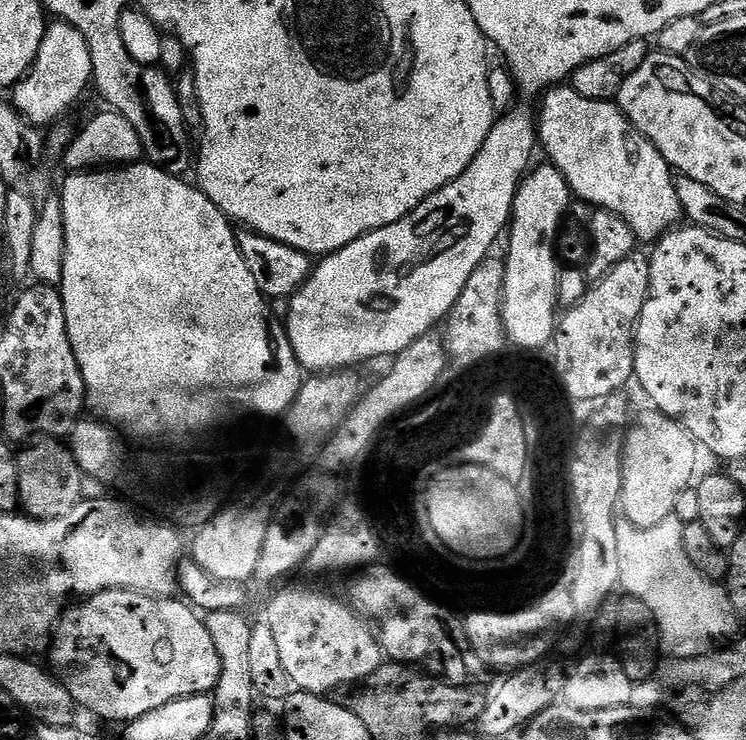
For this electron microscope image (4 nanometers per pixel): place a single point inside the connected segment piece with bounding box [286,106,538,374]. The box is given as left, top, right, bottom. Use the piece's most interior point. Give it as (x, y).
(375, 297)

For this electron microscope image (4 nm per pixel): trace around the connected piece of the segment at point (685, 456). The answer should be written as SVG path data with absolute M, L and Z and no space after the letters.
M648 410L635 424L636 421L624 436L624 457L620 471L622 490L618 508L623 519L639 528L649 528L658 526L662 518L673 515L678 494L682 494L682 490L693 483L697 475L698 445L678 421L655 410Z

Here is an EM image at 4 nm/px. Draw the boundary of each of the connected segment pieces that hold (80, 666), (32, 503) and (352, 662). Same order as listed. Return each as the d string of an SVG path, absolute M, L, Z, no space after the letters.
M115 588L99 592L89 596L79 602L73 603L60 618L60 623L56 625L51 637L50 647L47 649L47 663L57 680L66 686L68 693L81 709L93 712L96 716L101 716L104 720L137 720L142 718L142 714L150 714L150 710L158 710L158 706L166 706L166 702L174 702L178 698L187 696L202 696L216 691L216 683L222 674L222 662L218 658L218 650L214 646L214 638L210 638L210 630L206 630L201 613L197 609L189 606L180 598L165 598L163 596L148 596L144 592L131 592Z
M44 438L39 442L27 445L25 452L18 456L18 490L20 491L20 508L33 520L53 520L79 504L82 482L80 465L75 456L63 443L52 438Z
M300 584L294 585L293 588L283 588L281 587L281 592L269 602L266 619L274 633L274 643L278 646L278 659L299 691L313 692L316 696L332 694L332 691L335 693L345 686L359 685L385 663L384 649L380 647L373 625L351 604L343 599L335 600L328 592L315 592L314 589L303 588Z

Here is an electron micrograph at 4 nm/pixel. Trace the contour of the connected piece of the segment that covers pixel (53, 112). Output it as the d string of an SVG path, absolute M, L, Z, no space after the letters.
M52 22L45 27L42 46L38 46L38 58L23 80L15 85L13 92L16 93L10 100L29 124L52 126L61 118L67 117L64 115L79 102L80 95L91 84L92 59L86 38L82 38L82 34L74 26Z

